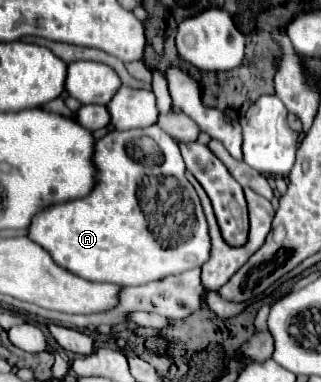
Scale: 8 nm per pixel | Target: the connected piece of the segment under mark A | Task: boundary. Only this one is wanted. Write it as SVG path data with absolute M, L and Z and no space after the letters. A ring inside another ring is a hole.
M152 124L148 128L142 130L134 130L134 132L118 132L112 130L108 132L104 138L100 138L94 144L94 156L92 156L94 168L96 168L96 184L92 188L92 192L84 198L76 198L64 204L50 204L48 208L42 208L40 212L34 214L30 226L28 226L28 238L32 242L36 242L38 246L42 246L52 260L56 260L56 264L60 268L66 268L68 272L74 272L76 276L90 280L90 282L98 282L98 284L118 284L118 286L140 286L152 280L160 280L164 276L176 274L176 272L184 272L188 268L196 268L200 264L204 264L210 256L210 236L208 236L208 224L198 200L198 194L194 188L188 188L188 180L186 180L186 168L184 168L184 160L180 156L180 148L178 142L166 134L158 124ZM144 176L172 176L180 182L182 190L184 190L184 200L182 202L182 228L186 228L188 222L192 222L192 226L188 228L188 240L180 242L180 246L176 248L162 248L152 232L148 230L144 212L140 208L140 200L136 196L138 184Z

